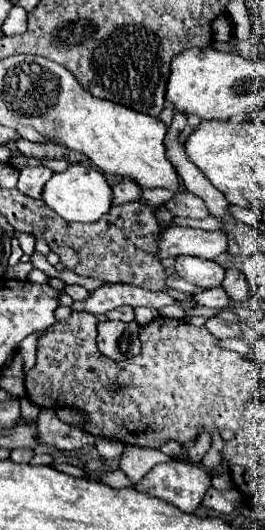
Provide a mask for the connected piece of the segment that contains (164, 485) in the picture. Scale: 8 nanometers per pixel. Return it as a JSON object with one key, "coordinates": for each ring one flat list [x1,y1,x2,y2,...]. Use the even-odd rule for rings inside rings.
{"coordinates":[[171,460,153,466,135,488,193,514,211,488,211,476,191,460]]}

